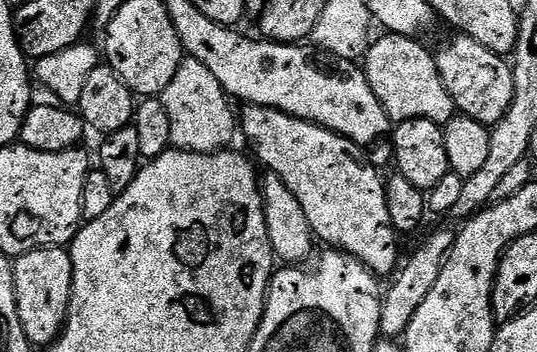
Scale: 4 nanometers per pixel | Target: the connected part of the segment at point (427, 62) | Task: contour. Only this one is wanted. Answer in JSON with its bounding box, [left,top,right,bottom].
[363,33,455,126]

